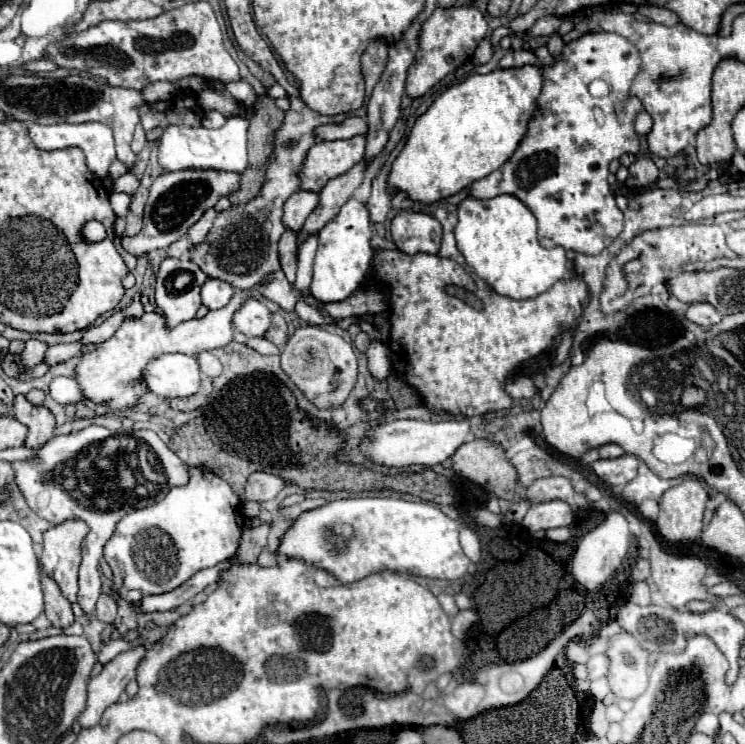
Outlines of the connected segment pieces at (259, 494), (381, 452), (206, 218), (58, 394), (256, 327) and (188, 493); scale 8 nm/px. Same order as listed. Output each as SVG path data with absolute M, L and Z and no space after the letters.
M253 473L249 475L247 481L247 491L245 491L245 501L269 501L273 499L287 483L275 475L267 475L267 473Z
M447 419L447 421L389 421L383 423L367 433L361 451L375 463L383 463L387 467L409 467L409 465L423 465L433 467L451 459L451 455L465 443L471 433L471 425L467 419Z
M207 209L207 211L203 213L203 217L189 229L189 237L191 237L191 243L193 243L193 245L195 245L195 243L201 243L201 241L205 239L207 231L209 231L211 225L213 225L215 215L217 215L215 209Z
M57 377L49 387L51 397L61 405L71 405L81 399L81 387L75 377Z
M249 297L233 315L235 331L245 333L249 337L263 337L269 325L271 325L271 311L255 297Z
M189 467L189 483L173 487L161 503L127 513L105 545L105 561L113 569L113 589L127 601L167 593L201 569L215 567L237 553L243 513L231 487L203 467Z

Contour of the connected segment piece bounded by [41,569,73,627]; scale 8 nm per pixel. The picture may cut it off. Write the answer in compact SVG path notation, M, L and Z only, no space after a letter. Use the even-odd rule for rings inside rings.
M41 569L41 585L45 595L45 615L53 627L69 627L73 623L71 603L63 597L59 585Z

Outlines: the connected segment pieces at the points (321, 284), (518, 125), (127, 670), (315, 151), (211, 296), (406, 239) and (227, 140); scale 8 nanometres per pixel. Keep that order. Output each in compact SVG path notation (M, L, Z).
M349 199L341 207L339 215L319 231L319 249L315 255L311 279L311 295L317 301L335 303L347 299L373 273L375 249L371 247L371 235L369 211L357 199Z
M535 65L471 75L463 83L449 87L415 121L403 151L393 161L387 187L391 187L391 193L405 193L411 201L435 203L487 177L517 149L535 113L539 91L541 73Z
M147 645L133 647L123 651L113 661L109 661L103 671L93 677L87 685L87 707L79 715L81 727L95 727L103 715L103 711L119 701L119 695L125 691L127 683L135 679L137 667L147 653Z
M365 135L339 141L317 141L307 153L299 189L321 191L329 179L343 175L355 163L365 159L365 143Z
M209 277L203 283L203 287L201 287L203 305L209 307L209 309L221 309L221 307L225 307L231 301L233 295L235 295L235 289L227 281L221 281L221 279Z
M401 211L391 223L391 235L397 249L407 255L435 255L441 245L441 225L425 213Z
M229 117L227 123L219 129L205 129L205 143L207 145L193 145L193 133L181 133L179 125L169 125L163 131L161 139L161 161L167 159L167 171L181 171L181 169L219 169L219 171L233 171L243 173L247 167L247 119L245 117Z

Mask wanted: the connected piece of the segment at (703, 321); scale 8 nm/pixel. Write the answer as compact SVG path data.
M691 303L685 315L689 321L697 323L697 325L715 325L721 321L721 315L717 313L715 307L711 307L709 303Z

